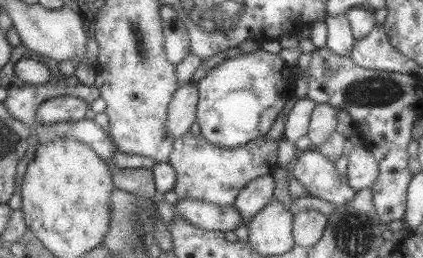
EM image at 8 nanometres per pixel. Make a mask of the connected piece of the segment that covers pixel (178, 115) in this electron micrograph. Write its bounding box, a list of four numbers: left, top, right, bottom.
[169,82,200,138]

